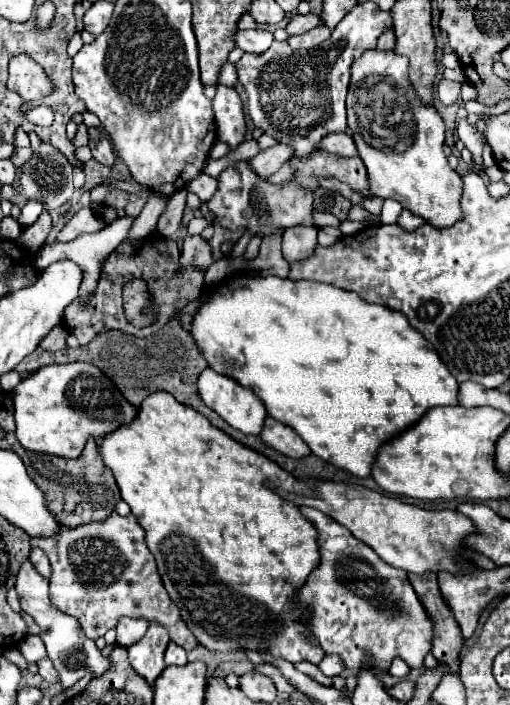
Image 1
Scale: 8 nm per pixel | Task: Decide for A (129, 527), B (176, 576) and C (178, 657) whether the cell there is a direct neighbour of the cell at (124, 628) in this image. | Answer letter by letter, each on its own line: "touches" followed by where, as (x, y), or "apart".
A: touches (132, 616)
B: apart
C: apart

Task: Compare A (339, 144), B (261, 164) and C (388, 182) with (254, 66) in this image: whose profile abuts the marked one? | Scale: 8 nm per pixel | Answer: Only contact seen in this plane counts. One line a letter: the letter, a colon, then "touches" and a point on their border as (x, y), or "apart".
A: touches (330, 134)
B: touches (287, 146)
C: touches (348, 85)

